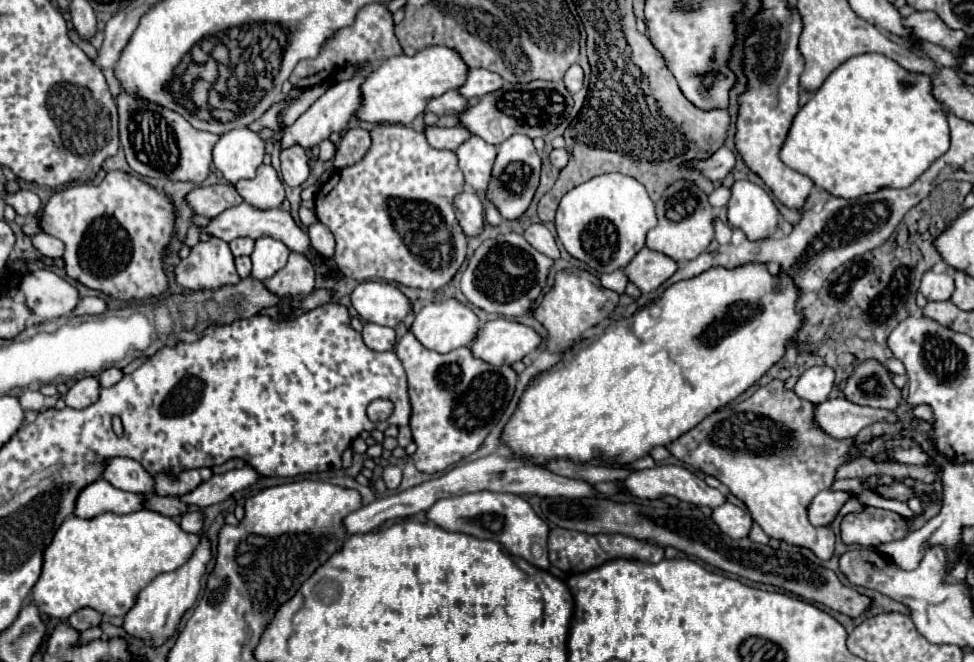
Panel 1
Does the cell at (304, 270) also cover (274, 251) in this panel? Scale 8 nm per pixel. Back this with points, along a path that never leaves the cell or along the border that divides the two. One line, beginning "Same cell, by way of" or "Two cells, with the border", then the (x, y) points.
Two cells, with the border (265, 281), (273, 277), (282, 267), (286, 266), (291, 252)

